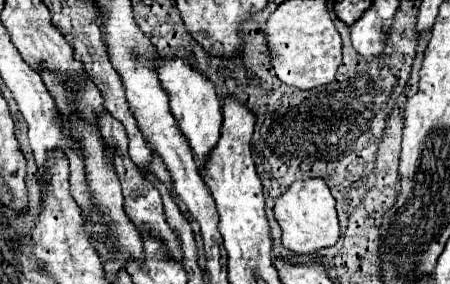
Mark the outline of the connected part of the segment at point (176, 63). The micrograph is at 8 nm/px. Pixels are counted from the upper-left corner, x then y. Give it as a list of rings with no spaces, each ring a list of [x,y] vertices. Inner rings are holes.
[[[160,59],[160,83],[164,83],[164,89],[168,91],[170,111],[180,131],[186,135],[198,163],[204,165],[210,149],[218,143],[216,139],[220,139],[222,129],[222,101],[216,95],[214,83],[190,63],[184,63],[184,59]]]

